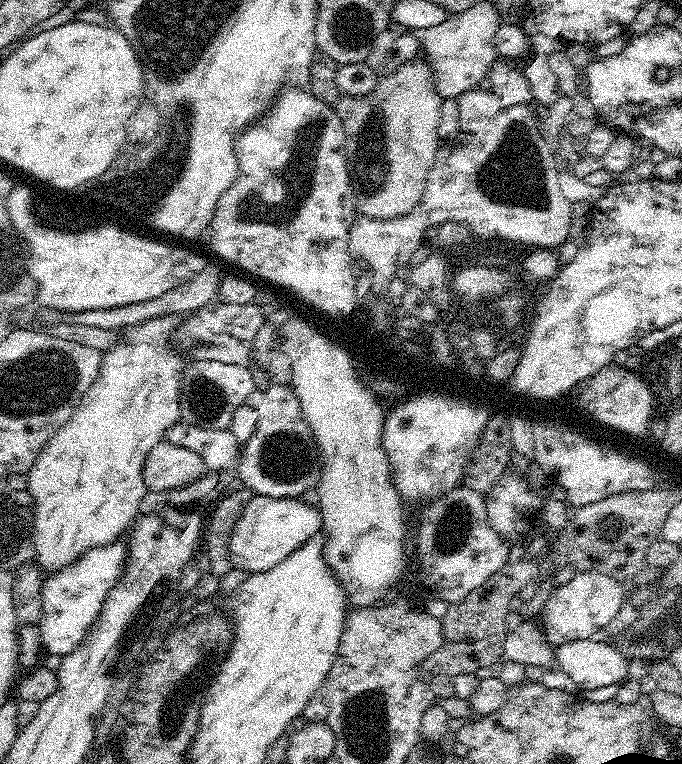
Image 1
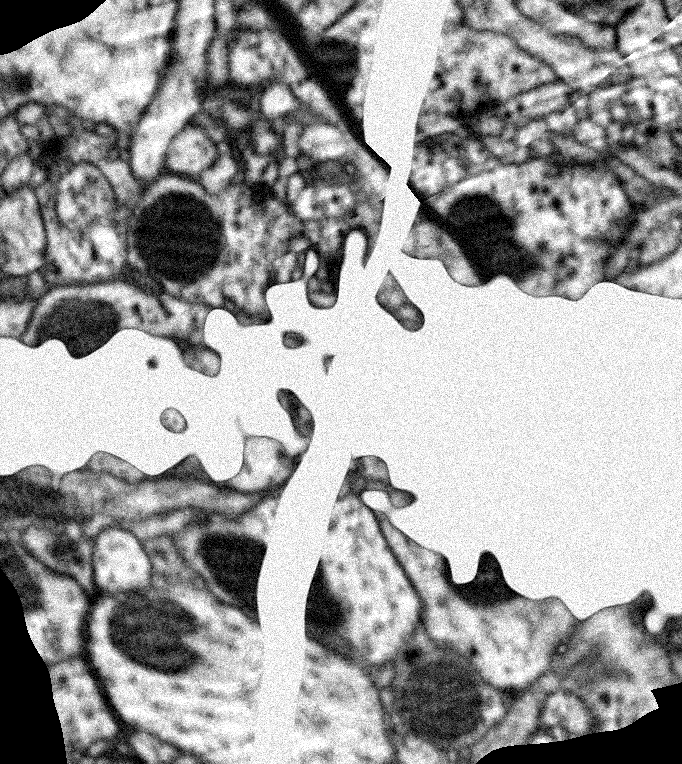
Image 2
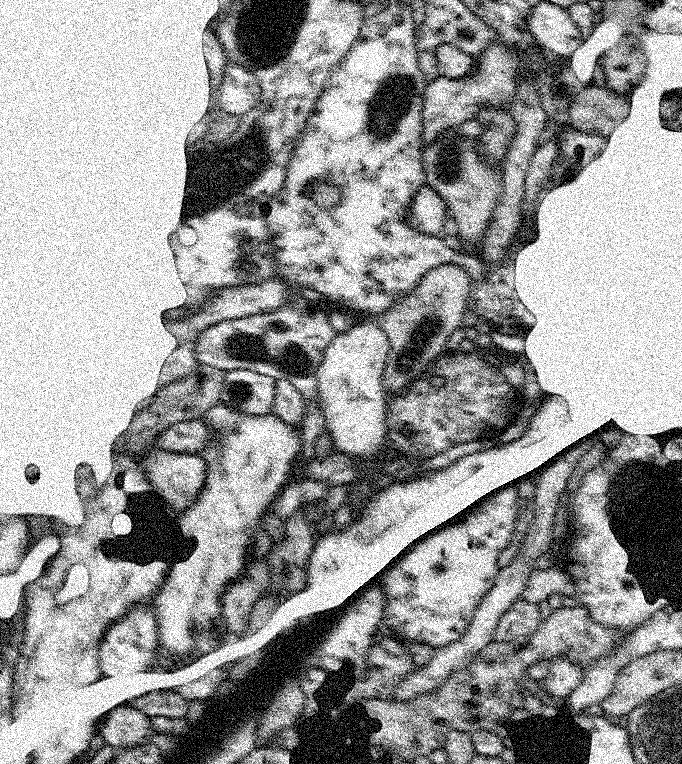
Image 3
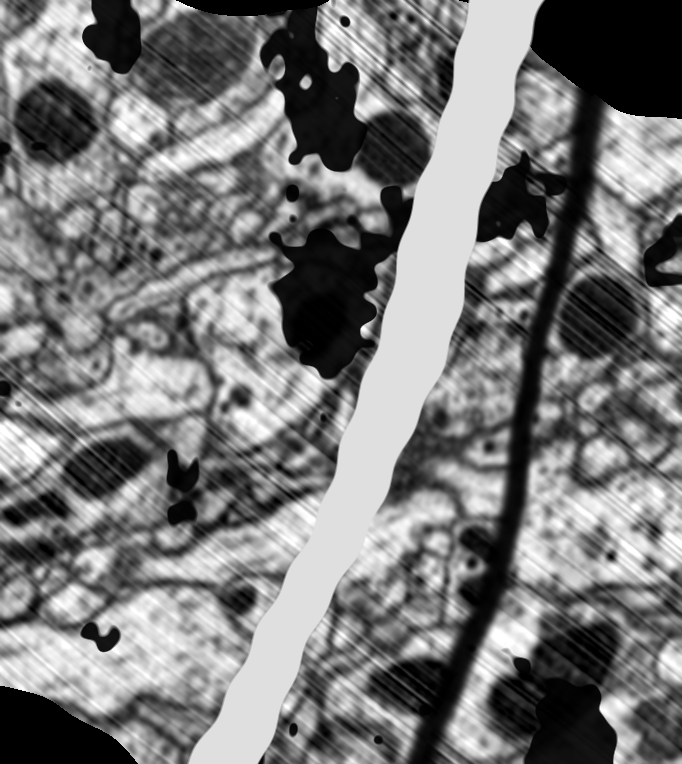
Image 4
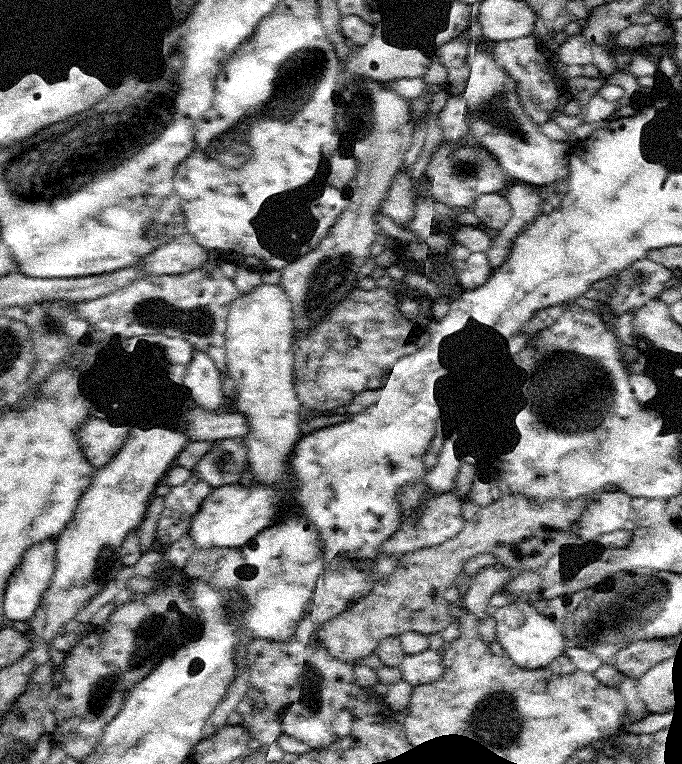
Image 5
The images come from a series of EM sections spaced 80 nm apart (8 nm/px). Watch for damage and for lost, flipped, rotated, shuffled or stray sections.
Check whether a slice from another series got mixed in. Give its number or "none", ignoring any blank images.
none

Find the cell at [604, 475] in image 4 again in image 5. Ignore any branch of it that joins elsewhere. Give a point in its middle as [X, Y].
[341, 167]

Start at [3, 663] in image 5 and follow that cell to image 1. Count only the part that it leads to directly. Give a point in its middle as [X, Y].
[35, 686]

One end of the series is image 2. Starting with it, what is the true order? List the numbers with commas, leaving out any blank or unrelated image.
2, 4, 3, 5, 1

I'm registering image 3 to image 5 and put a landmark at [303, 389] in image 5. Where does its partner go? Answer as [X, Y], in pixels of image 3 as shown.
[397, 438]

